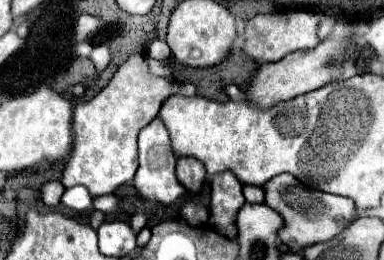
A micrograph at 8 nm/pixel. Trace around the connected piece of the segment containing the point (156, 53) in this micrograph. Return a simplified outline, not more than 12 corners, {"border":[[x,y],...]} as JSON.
{"border":[[157,38],[148,45],[147,56],[167,60],[171,50]]}

